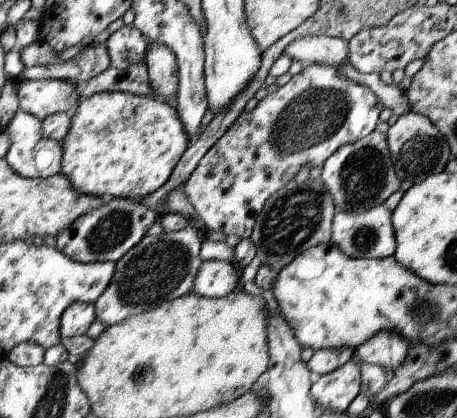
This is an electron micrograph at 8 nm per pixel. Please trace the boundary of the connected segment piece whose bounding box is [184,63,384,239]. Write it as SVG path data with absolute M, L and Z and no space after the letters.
M318 63L305 64L303 70L292 76L287 84L278 87L275 92L268 93L262 100L258 101L256 107L252 109L251 112L242 112L236 119L236 122L220 136L218 142L212 144L212 148L204 154L202 160L200 160L197 167L194 169L194 172L190 175L190 178L184 183L184 194L186 194L186 198L188 198L192 206L194 206L199 220L202 220L210 231L222 232L222 234L225 235L234 234L234 236L241 236L242 239L252 237L255 224L258 222L259 214L263 211L264 203L266 203L271 196L274 196L276 192L282 190L284 184L288 184L288 182L294 179L294 176L298 174L301 168L306 166L310 168L322 166L340 146L356 142L368 136L368 134L376 128L378 118L380 118L380 113L383 109L384 106L382 102L380 102L376 94L374 94L370 88L338 73L337 68Z

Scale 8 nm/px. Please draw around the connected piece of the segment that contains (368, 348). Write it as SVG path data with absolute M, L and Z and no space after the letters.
M379 332L370 340L366 340L360 348L356 348L355 354L366 363L385 368L390 378L394 376L396 368L404 364L409 343L410 340L402 338L398 332Z

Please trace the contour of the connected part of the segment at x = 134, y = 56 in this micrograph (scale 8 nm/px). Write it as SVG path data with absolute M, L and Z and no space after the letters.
M132 24L123 25L115 31L105 43L111 58L111 66L128 68L138 60L145 58L148 42L144 35Z

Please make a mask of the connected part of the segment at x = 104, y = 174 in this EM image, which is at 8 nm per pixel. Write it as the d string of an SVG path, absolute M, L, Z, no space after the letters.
M100 92L81 99L71 111L70 130L62 140L62 168L60 173L68 178L74 190L80 194L103 199L144 199L168 182L180 158L188 148L188 133L180 120L174 104L160 98L134 95L128 92Z

